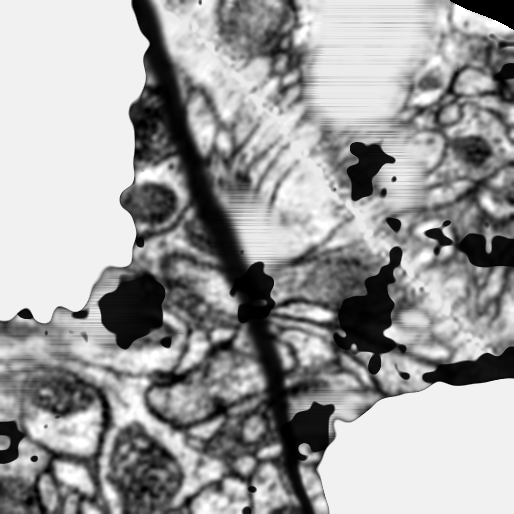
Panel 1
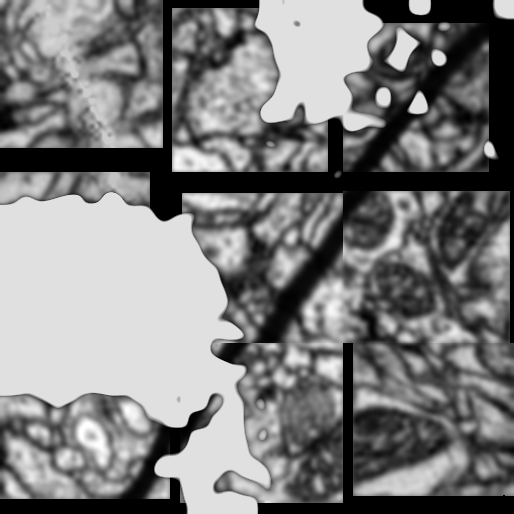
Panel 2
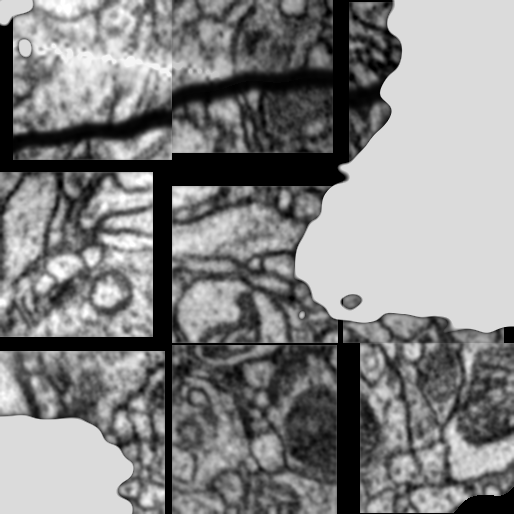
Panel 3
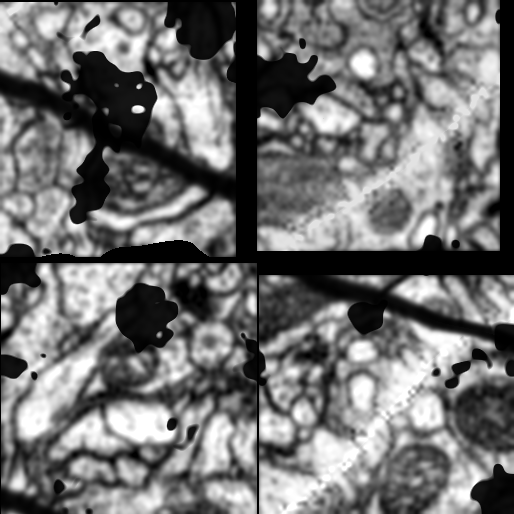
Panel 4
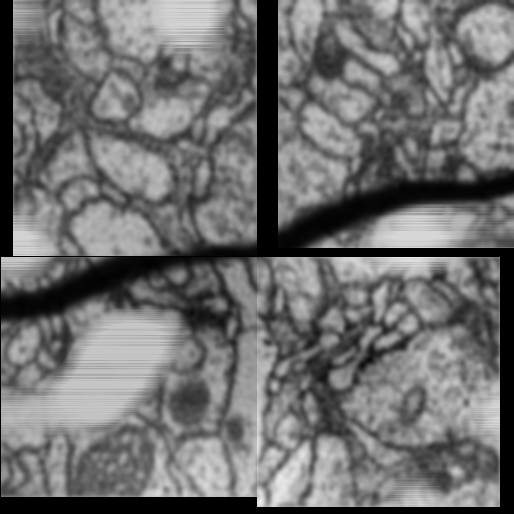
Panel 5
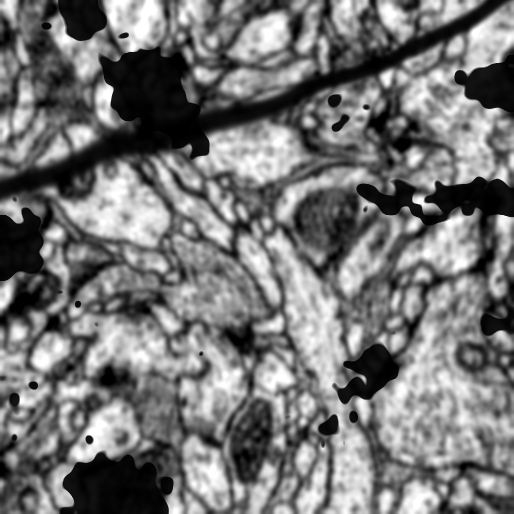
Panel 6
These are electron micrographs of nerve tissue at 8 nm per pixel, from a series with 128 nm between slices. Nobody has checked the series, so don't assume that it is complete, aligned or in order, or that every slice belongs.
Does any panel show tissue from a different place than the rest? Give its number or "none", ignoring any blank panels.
none

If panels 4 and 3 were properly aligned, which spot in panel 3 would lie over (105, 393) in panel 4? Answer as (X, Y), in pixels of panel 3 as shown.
(124, 150)

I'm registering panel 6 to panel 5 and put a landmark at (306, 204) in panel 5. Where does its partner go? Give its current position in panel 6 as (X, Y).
(253, 133)

